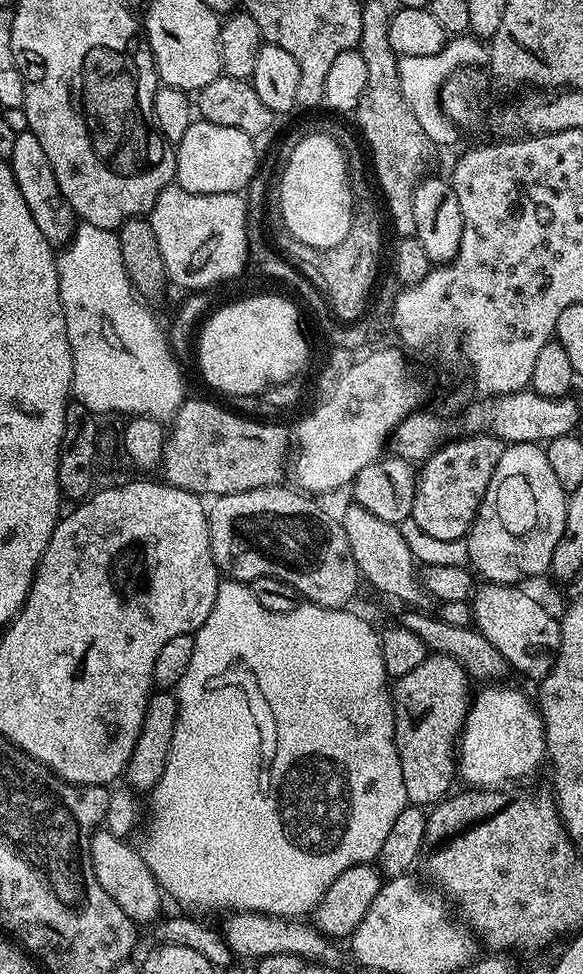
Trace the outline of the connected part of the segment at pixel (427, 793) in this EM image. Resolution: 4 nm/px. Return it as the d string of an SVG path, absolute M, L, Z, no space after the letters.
M429 654L415 670L402 674L391 685L396 749L409 805L435 806L453 791L452 779L458 776L460 729L470 703L468 684L468 673L454 658Z

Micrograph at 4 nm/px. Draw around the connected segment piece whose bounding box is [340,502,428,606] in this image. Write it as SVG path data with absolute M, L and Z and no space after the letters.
M352 502L349 505L340 521L361 577L385 597L392 596L408 603L408 606L424 605L422 603L428 598L418 577L418 566L399 527L375 518L360 504Z

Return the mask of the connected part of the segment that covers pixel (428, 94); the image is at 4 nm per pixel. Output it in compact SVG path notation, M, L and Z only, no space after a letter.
M449 42L445 48L438 50L438 54L429 56L400 56L397 62L398 81L401 83L402 94L414 112L418 123L425 131L426 138L437 149L448 148L462 135L461 129L453 124L452 119L444 112L440 104L440 87L454 73L461 70L476 70L487 65L490 48L487 43L473 42L474 44L456 44Z

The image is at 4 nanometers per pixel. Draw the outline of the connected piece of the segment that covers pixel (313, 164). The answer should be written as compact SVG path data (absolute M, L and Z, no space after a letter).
M315 132L302 138L283 163L284 173L278 181L281 196L279 219L284 221L286 230L298 242L311 248L323 250L338 246L338 242L350 234L354 211L348 160L338 142L324 132Z

